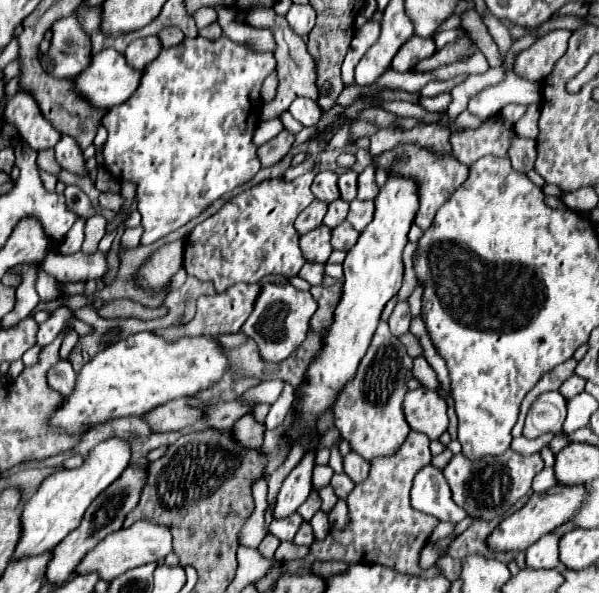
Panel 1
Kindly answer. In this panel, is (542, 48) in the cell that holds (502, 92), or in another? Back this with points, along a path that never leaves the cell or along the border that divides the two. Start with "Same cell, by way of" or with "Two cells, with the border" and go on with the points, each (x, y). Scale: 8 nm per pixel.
Two cells, with the border (538, 38), (531, 47), (524, 49), (516, 56), (514, 70), (523, 79), (532, 82), (542, 82)

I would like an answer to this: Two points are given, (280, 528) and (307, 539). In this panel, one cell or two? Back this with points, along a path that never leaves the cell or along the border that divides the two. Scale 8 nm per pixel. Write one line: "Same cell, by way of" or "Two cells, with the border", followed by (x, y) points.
Two cells, with the border (293, 542), (294, 537), (299, 531), (299, 528), (301, 527), (301, 524), (304, 520)

